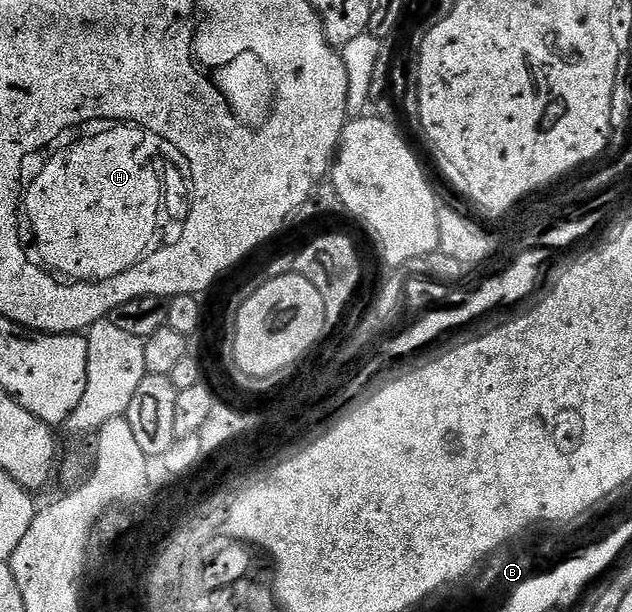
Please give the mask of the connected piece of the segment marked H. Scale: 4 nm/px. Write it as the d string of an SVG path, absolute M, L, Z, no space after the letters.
M116 129L116 133L104 133L104 137L96 137L96 141L84 141L84 145L76 145L76 149L60 153L60 157L56 157L56 161L44 169L44 177L32 185L28 209L32 209L32 221L36 221L40 253L44 253L44 261L48 261L48 265L32 265L32 269L36 269L36 273L44 273L52 285L60 285L60 289L80 289L80 285L108 285L108 281L116 281L116 277L124 277L124 273L140 269L140 265L132 265L132 261L144 253L152 225L156 225L156 173L152 173L152 165L144 165L144 161L140 161L140 145L144 145L144 133L132 133L132 129Z

